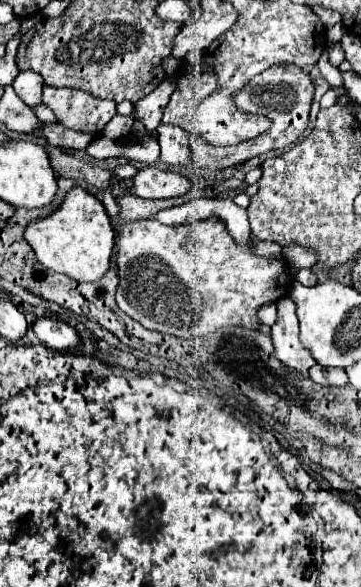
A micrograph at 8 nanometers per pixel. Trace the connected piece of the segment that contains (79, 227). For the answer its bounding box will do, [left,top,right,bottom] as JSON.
[24,186,114,282]

